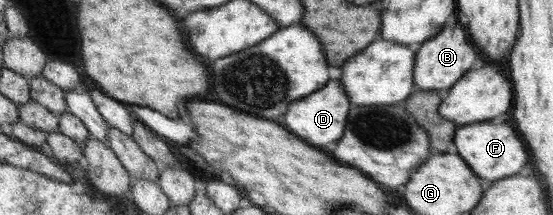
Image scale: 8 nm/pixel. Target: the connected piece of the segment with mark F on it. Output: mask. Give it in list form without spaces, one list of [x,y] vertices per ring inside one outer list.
[[[509,118],[508,121],[502,119],[459,126],[453,142],[456,143],[457,154],[483,182],[520,174],[530,159],[529,148],[522,143],[521,135],[514,129]]]

